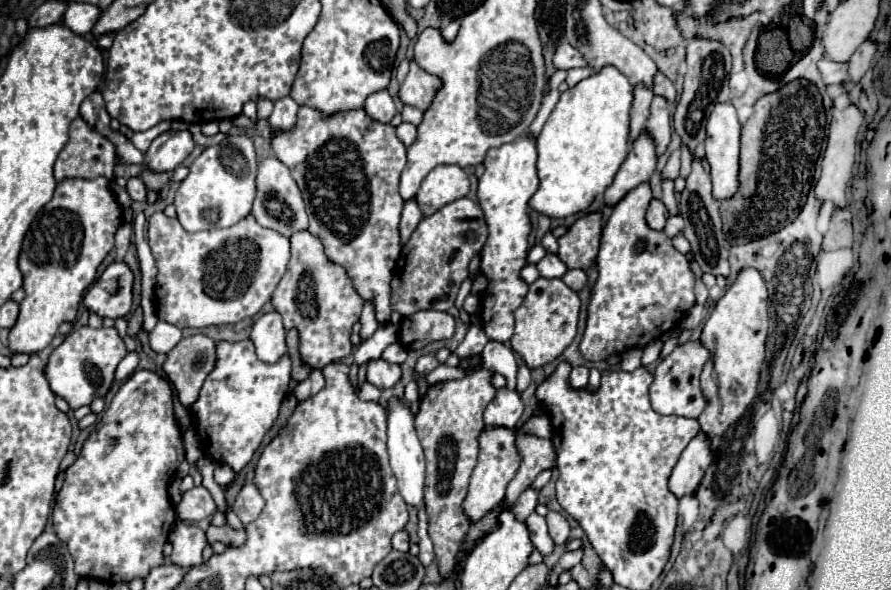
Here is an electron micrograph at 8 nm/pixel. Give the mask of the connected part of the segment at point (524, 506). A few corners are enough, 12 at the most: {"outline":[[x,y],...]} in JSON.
{"outline":[[525,489],[509,509],[517,521],[525,521],[537,507],[539,491]]}

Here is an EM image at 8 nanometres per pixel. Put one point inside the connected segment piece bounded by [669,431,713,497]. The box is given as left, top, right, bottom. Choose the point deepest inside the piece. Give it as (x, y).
(688, 472)

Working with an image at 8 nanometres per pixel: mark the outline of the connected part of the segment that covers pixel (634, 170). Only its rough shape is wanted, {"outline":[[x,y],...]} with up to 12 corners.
{"outline":[[641,133],[603,203],[615,207],[647,183],[657,165],[655,145]]}

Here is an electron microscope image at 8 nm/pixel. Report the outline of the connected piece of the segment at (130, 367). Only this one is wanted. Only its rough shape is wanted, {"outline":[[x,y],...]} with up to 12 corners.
{"outline":[[127,353],[117,367],[115,381],[129,377],[137,369],[139,355]]}

